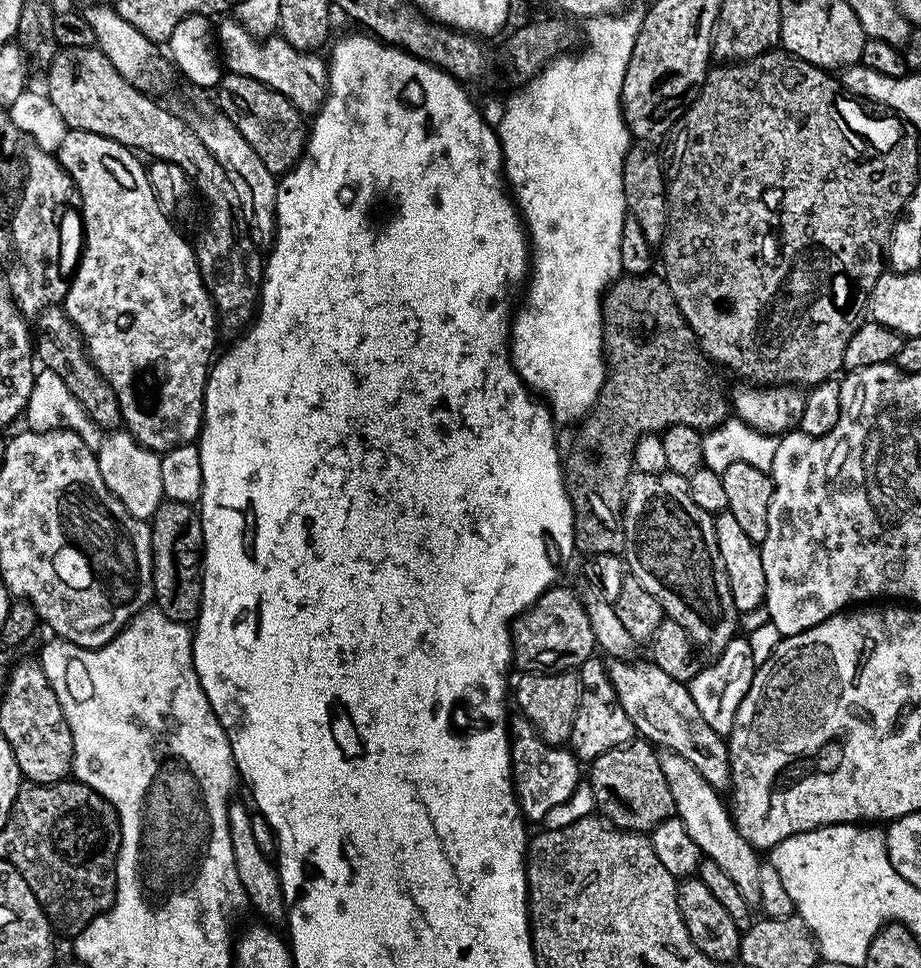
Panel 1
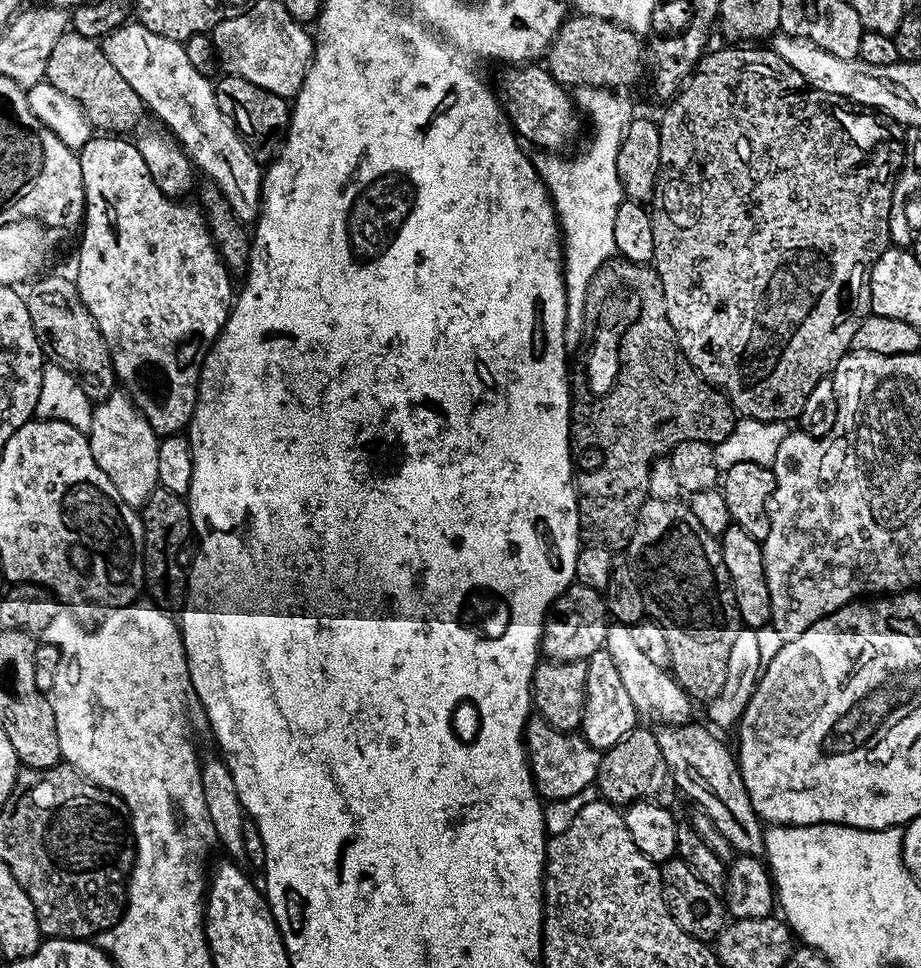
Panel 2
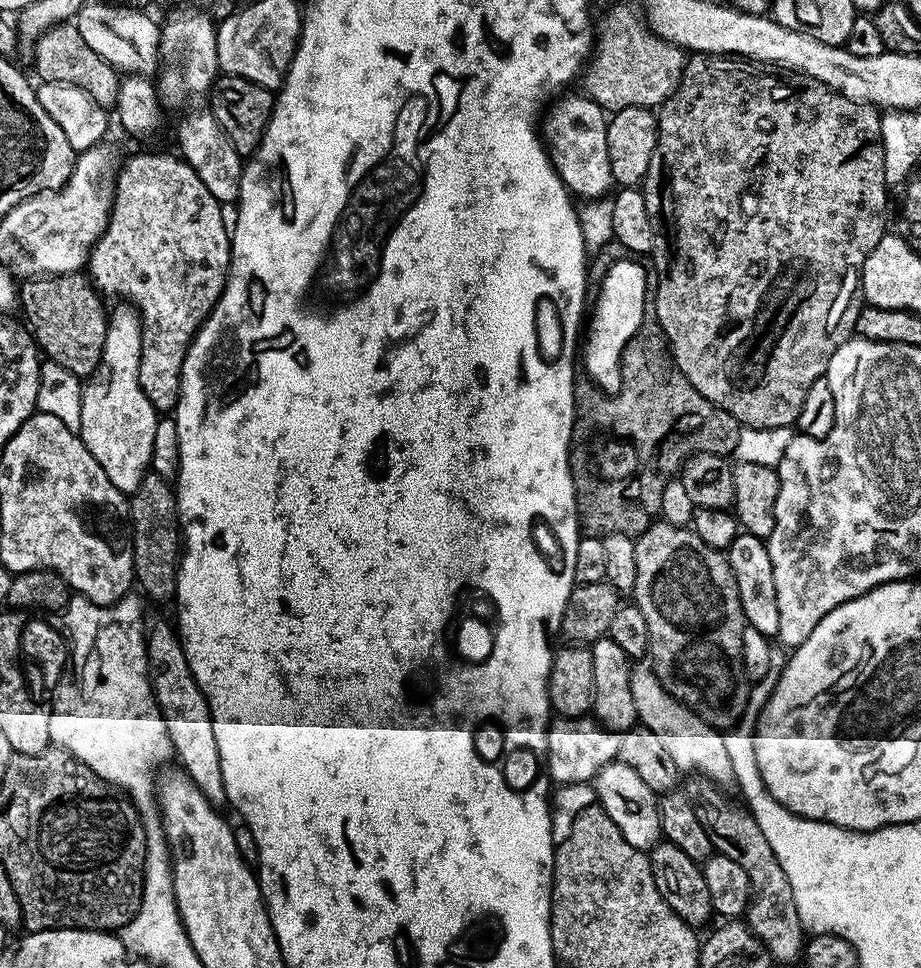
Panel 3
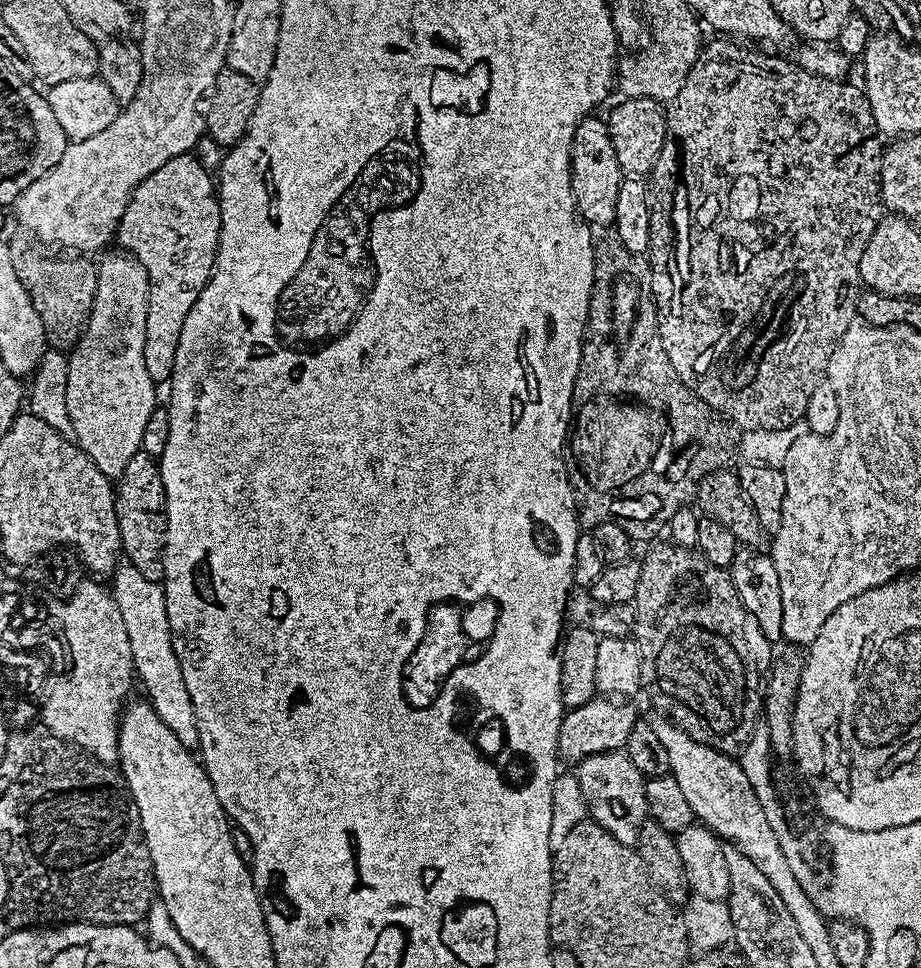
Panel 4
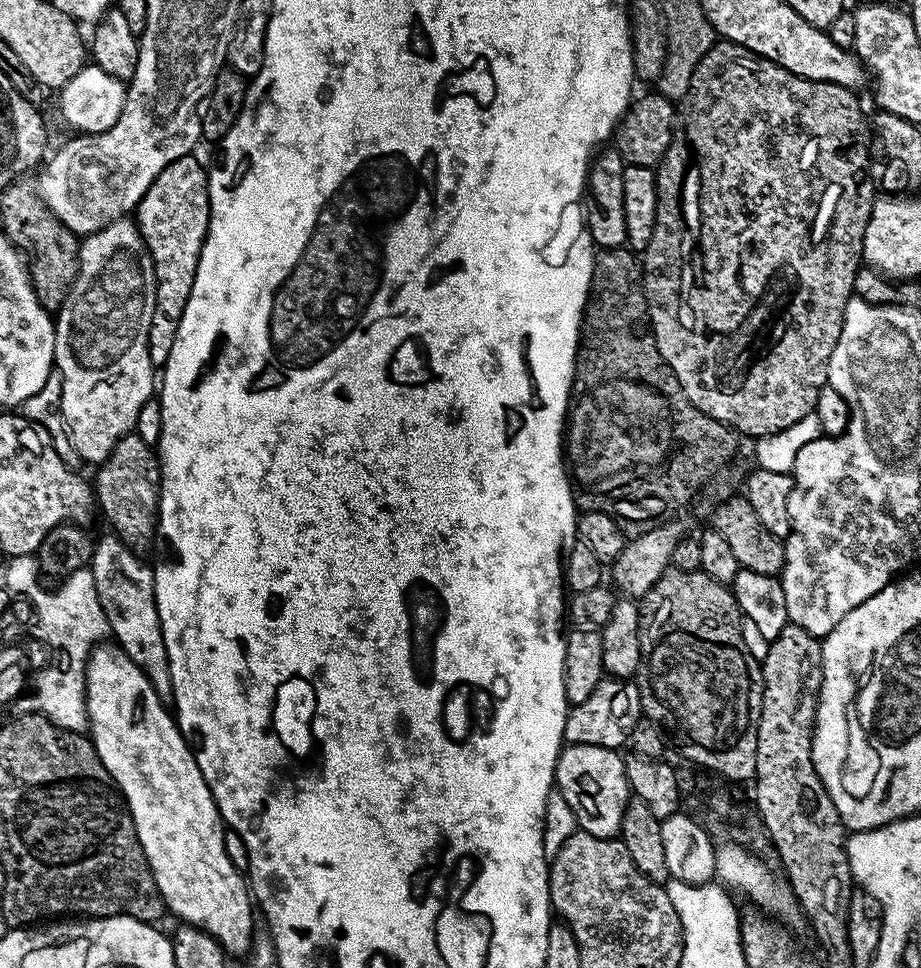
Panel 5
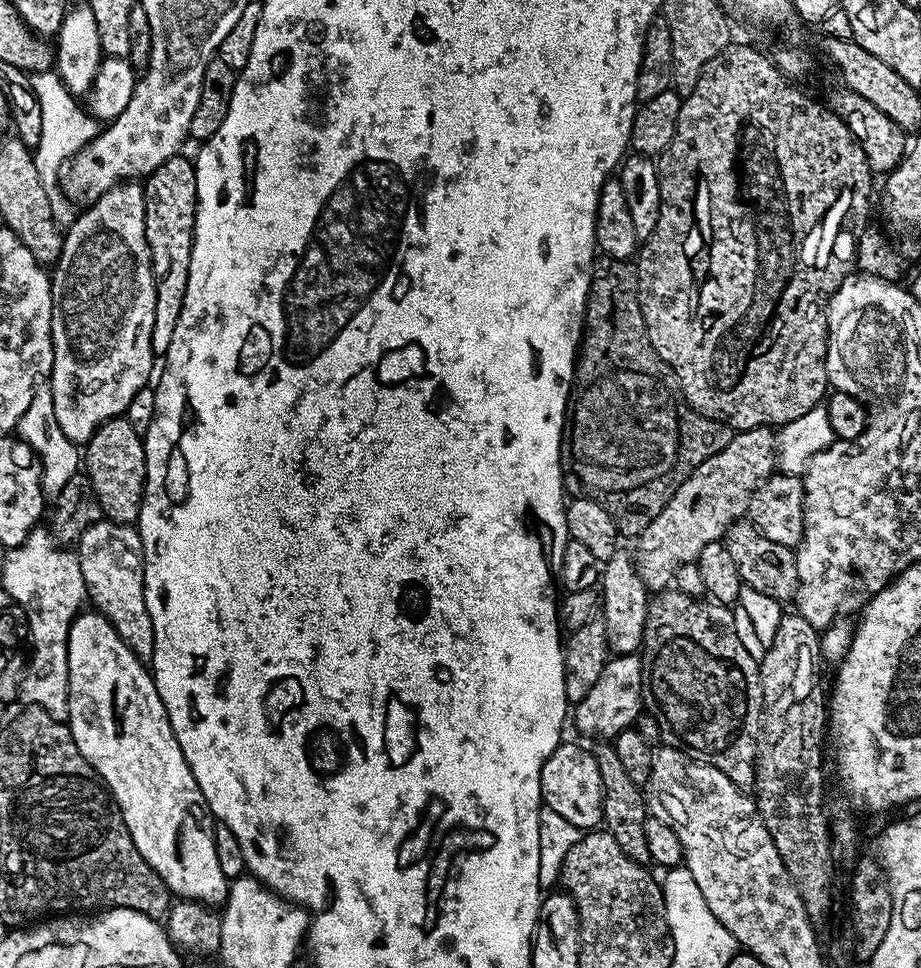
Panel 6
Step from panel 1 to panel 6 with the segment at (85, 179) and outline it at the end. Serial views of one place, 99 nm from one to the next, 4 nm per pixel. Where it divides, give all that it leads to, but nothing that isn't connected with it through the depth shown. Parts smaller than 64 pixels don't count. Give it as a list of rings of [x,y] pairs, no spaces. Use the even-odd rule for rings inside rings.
[[[184,154],[171,156],[146,177],[143,186],[146,242],[152,255],[152,273],[156,275],[152,355],[163,358],[168,353],[170,338],[174,338],[174,326],[178,326],[182,302],[186,298],[192,235],[196,221],[195,163],[189,157],[187,160]]]

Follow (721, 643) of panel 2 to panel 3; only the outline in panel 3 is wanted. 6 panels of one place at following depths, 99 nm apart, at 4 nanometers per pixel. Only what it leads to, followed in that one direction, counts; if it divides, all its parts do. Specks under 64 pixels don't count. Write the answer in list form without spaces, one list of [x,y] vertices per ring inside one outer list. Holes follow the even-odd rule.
[[[654,522],[640,536],[635,537],[637,576],[634,589],[634,603],[642,610],[642,618],[646,618],[646,630],[648,631],[648,656],[652,660],[650,671],[660,680],[660,684],[670,693],[675,700],[682,702],[692,712],[697,712],[712,728],[727,730],[742,718],[748,701],[748,689],[750,679],[743,664],[743,630],[746,625],[742,602],[738,598],[738,582],[734,582],[734,574],[728,565],[728,557],[725,553],[714,550],[698,538],[698,534],[692,532],[691,527],[672,525],[665,522]]]

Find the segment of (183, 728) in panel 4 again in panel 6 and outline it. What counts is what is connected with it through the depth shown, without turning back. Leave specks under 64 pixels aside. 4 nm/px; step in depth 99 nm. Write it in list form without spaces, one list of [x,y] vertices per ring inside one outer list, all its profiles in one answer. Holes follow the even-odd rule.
[[[107,518],[95,521],[89,524],[88,529],[82,534],[78,555],[91,607],[112,623],[114,630],[118,630],[122,642],[126,642],[126,646],[134,655],[145,662],[151,661],[154,654],[154,622],[150,618],[150,610],[146,610],[144,547],[139,531],[131,524],[116,524]]]

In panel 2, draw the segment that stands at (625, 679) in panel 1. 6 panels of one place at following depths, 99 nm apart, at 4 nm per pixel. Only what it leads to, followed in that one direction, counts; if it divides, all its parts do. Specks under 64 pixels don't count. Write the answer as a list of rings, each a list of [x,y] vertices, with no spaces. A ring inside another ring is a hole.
[[[696,723],[670,724],[655,729],[658,747],[662,749],[662,758],[666,758],[666,766],[670,766],[676,787],[710,818],[733,853],[763,857],[766,828],[750,802],[750,794],[746,794],[746,782],[742,782],[737,753],[733,749],[731,752],[711,727],[703,728]]]

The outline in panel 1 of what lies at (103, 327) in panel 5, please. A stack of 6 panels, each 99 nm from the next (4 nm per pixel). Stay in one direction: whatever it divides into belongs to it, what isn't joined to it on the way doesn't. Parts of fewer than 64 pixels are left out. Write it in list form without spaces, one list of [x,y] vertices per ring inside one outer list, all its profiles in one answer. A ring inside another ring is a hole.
[[[112,430],[101,439],[99,448],[95,449],[98,470],[102,470],[102,482],[134,514],[134,518],[148,522],[158,510],[164,498],[162,490],[162,466],[160,456],[142,446],[127,430]]]

